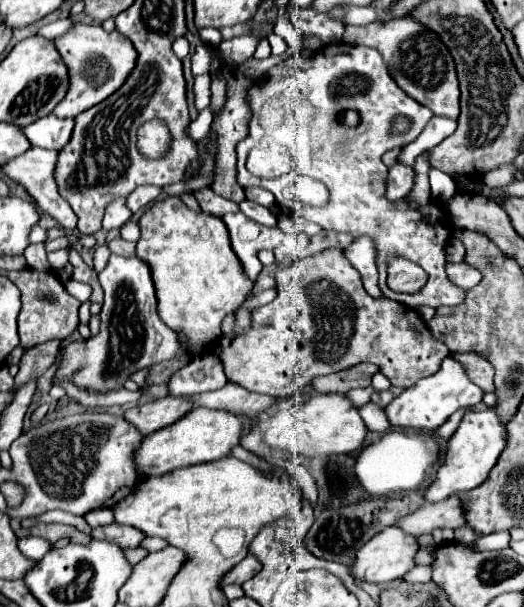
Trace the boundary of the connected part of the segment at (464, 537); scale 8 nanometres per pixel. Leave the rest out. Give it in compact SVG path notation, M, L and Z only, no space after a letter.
M457 527L457 529L454 530L455 534L455 542L460 542L461 544L471 544L479 537L473 533L473 529L471 527Z

